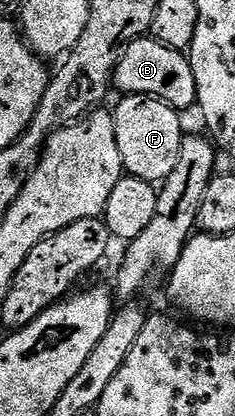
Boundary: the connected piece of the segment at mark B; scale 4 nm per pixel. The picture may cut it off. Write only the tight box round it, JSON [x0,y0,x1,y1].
[112,37,197,113]

